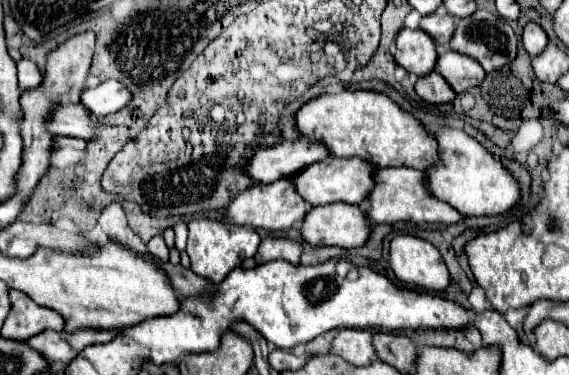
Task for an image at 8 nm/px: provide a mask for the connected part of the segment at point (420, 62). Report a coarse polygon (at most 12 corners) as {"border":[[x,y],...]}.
{"border":[[399,31],[395,63],[415,77],[435,69],[425,31]]}

